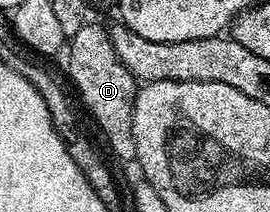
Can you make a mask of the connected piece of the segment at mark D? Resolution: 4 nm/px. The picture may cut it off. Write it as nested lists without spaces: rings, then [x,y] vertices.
[[[85,24],[82,28],[78,28],[78,32],[74,32],[72,38],[67,39],[68,74],[72,77],[72,82],[76,85],[76,90],[80,93],[80,98],[84,101],[85,108],[92,113],[92,118],[100,125],[101,132],[109,138],[109,148],[122,161],[131,163],[136,157],[136,145],[132,139],[132,109],[136,99],[138,80],[126,68],[126,64],[122,64],[122,60],[118,60],[118,56],[112,47],[112,41],[108,38],[108,30],[105,27],[92,25]]]

